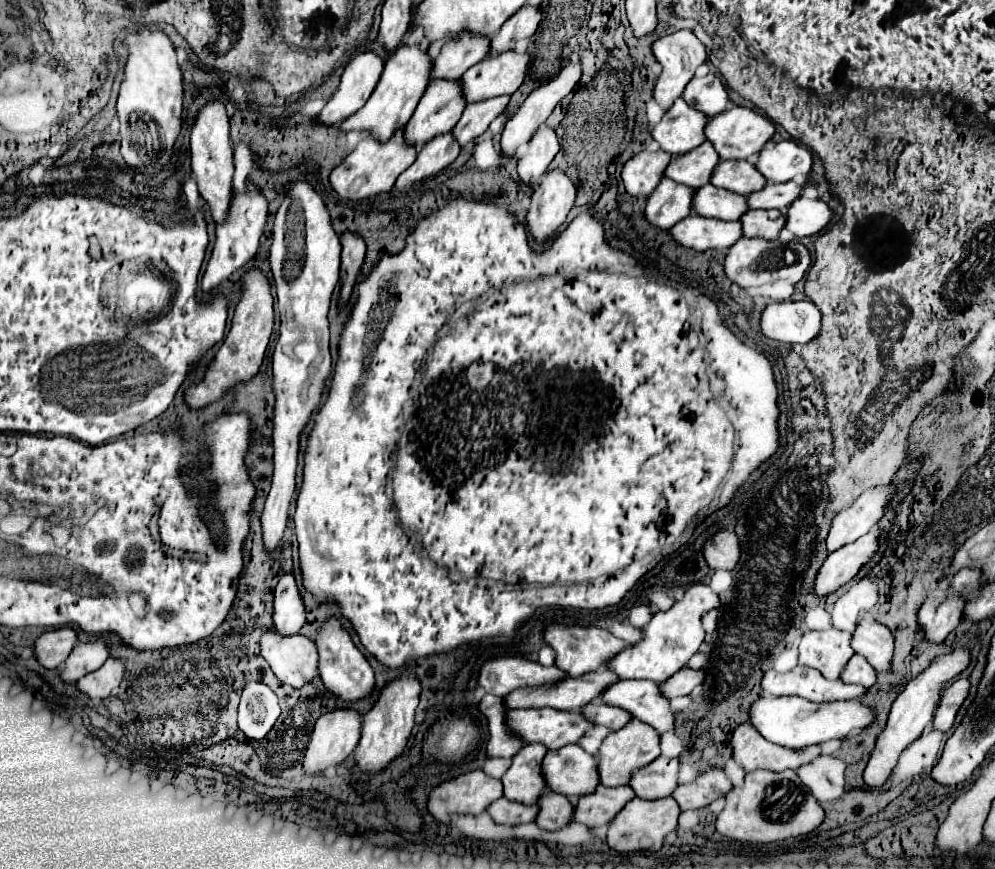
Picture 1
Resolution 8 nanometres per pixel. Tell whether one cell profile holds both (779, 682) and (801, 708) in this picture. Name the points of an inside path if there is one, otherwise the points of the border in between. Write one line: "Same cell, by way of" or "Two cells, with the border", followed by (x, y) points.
Two cells, with the border (762, 693), (765, 696), (772, 697), (795, 695), (814, 703), (860, 700)

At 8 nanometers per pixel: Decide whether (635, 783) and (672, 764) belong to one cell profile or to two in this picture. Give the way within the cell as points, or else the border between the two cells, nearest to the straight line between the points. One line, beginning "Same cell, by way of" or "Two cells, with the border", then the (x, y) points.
Same cell, by way of (669, 778)

